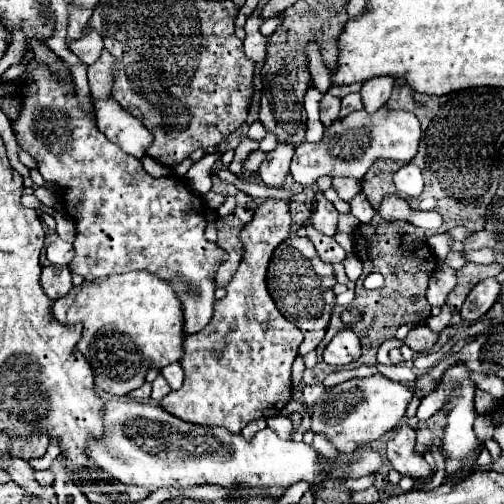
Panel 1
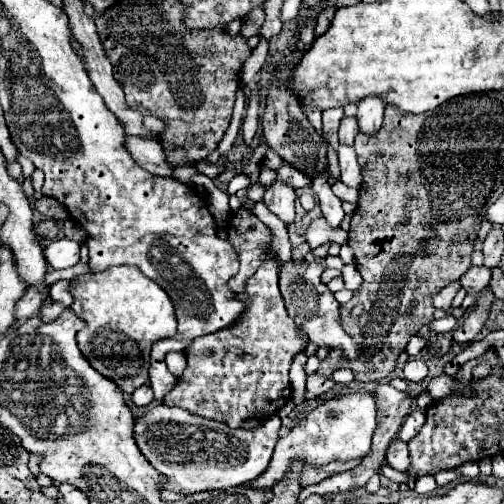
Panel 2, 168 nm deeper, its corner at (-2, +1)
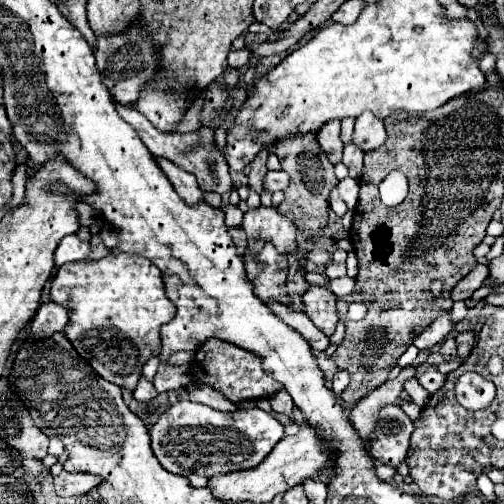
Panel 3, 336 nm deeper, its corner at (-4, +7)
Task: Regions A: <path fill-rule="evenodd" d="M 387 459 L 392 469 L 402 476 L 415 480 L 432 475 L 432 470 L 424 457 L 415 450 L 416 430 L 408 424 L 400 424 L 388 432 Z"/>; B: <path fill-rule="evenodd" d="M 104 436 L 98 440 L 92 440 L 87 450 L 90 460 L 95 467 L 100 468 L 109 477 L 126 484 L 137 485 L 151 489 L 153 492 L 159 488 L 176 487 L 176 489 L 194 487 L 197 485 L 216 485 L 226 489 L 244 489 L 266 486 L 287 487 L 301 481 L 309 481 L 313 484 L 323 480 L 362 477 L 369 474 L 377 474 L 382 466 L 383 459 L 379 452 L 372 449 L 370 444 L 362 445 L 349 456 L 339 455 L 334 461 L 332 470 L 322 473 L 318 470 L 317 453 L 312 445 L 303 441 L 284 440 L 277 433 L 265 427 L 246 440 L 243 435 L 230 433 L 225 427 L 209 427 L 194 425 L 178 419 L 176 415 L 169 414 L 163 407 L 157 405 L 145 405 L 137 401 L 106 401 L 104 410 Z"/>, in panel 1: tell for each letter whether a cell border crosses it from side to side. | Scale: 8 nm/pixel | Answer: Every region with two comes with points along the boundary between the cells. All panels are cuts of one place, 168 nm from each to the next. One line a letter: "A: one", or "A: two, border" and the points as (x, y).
A: one
B: one

